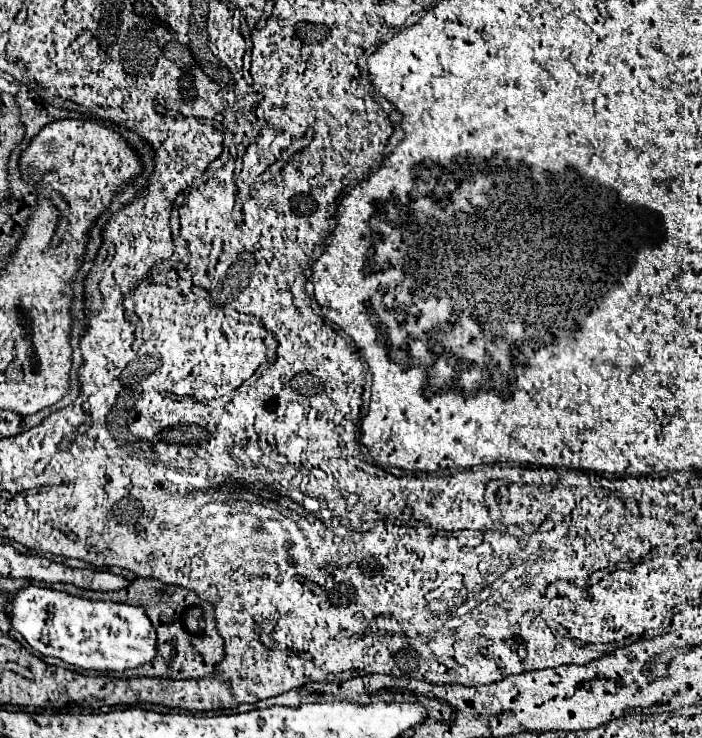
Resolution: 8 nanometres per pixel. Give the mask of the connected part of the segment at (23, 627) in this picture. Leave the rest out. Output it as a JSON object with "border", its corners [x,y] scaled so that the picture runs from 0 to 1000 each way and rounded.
{"border":[[[41,791],[13,810],[7,829],[19,854],[27,856],[50,883],[87,892],[115,908],[172,911],[195,905],[224,886],[224,859],[201,821],[121,813],[95,802]]]}

